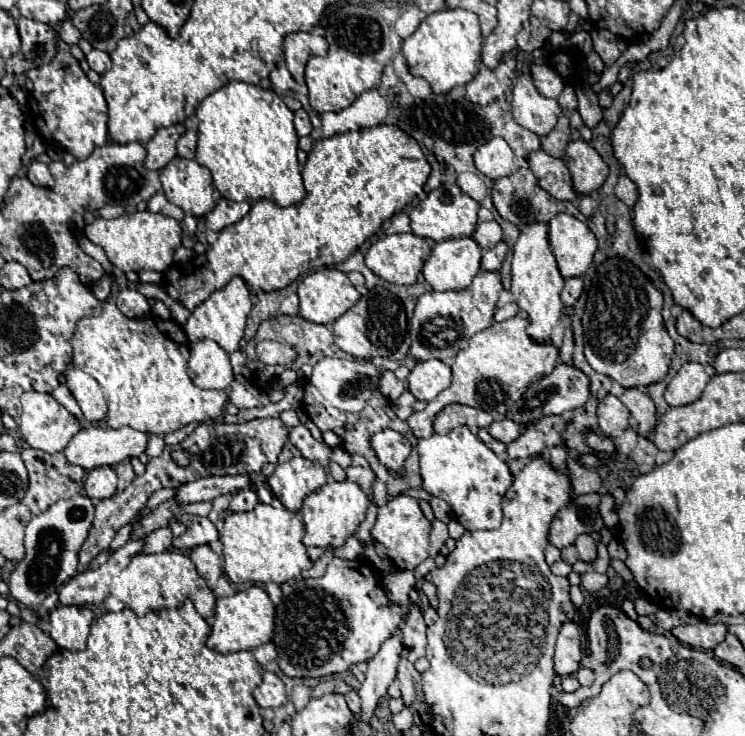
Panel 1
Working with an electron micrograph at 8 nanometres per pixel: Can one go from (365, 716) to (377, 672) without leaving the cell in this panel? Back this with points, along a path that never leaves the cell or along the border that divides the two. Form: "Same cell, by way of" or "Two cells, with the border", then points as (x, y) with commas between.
Same cell, by way of (369, 694)

